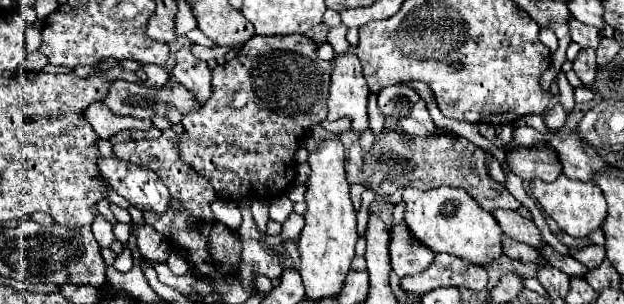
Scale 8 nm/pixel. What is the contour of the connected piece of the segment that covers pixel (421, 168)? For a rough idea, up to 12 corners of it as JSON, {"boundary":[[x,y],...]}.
{"boundary":[[383,130],[347,158],[349,184],[377,196],[457,186],[487,212],[521,206],[461,136]]}

